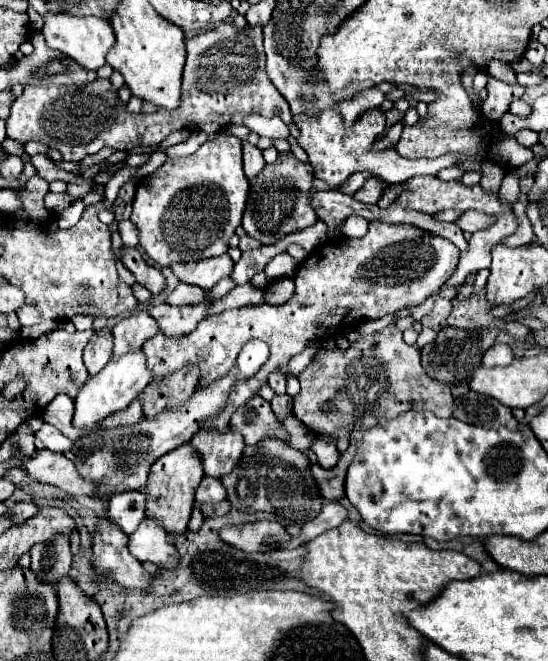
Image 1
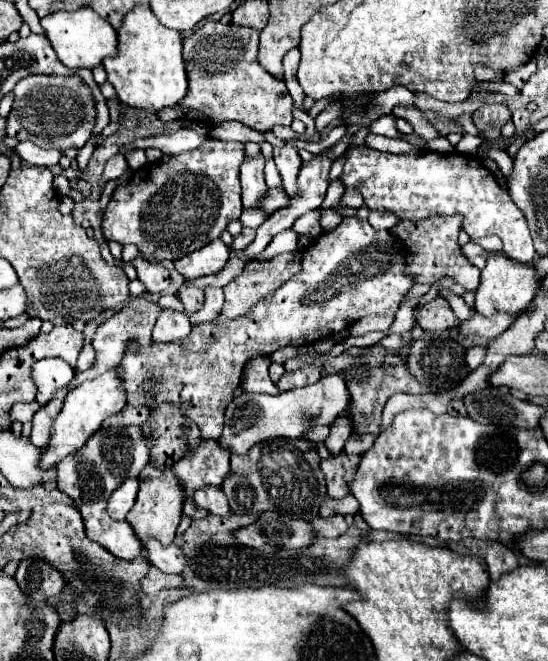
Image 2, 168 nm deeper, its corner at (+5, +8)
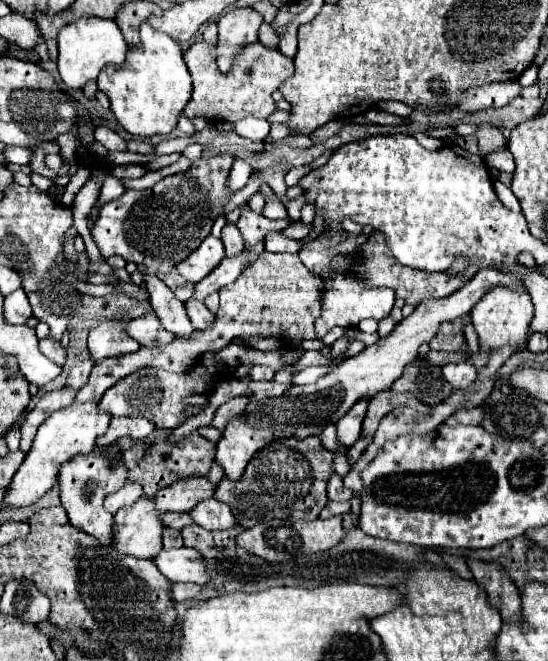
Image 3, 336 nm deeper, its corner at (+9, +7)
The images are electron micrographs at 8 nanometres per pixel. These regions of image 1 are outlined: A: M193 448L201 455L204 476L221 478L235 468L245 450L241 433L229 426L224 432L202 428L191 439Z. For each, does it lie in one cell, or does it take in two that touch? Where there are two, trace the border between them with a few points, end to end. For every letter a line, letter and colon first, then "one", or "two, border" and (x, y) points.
A: one

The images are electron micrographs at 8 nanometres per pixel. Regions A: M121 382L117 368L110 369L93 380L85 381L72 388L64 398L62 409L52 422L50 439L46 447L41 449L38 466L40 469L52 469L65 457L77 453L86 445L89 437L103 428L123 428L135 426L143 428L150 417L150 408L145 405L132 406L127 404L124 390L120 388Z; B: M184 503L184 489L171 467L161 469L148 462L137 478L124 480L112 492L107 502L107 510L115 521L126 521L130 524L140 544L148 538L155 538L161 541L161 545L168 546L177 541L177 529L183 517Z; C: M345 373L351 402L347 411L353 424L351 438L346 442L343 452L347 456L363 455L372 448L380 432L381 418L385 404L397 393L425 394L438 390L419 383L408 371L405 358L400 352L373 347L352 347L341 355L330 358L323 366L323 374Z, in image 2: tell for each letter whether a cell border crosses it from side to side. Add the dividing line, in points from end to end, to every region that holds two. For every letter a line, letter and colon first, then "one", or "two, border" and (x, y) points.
A: two, border (126, 403), (120, 412), (108, 416), (102, 422), (102, 426)
B: two, border (137, 478), (138, 489), (136, 497), (125, 516), (125, 520)
C: one

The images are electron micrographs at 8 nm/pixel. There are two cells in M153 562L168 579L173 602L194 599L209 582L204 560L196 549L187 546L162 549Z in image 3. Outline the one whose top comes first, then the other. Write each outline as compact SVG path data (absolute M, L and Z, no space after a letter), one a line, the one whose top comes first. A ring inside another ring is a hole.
M187 546L162 549L153 562L169 583L193 583L204 588L209 582L204 560L196 549Z
M169 583L169 597L172 601L187 601L194 599L199 593L203 592L201 586L193 583Z

